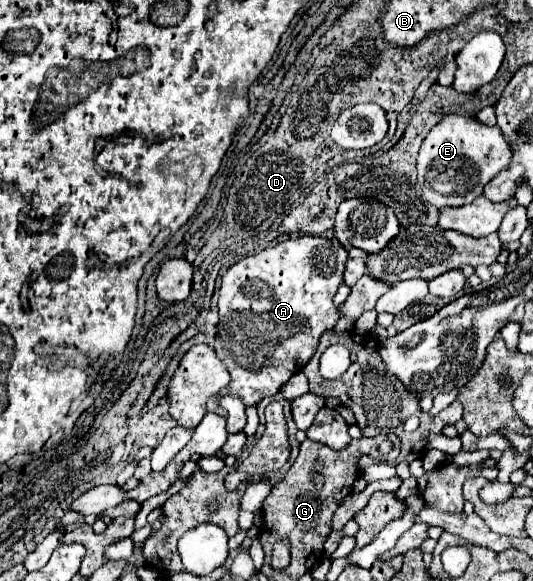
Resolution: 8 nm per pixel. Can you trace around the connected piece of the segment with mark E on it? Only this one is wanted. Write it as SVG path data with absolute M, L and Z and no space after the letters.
M448 116L432 128L418 154L418 180L424 200L436 208L464 206L478 198L502 168L508 166L510 148L496 126L484 126L476 118Z

